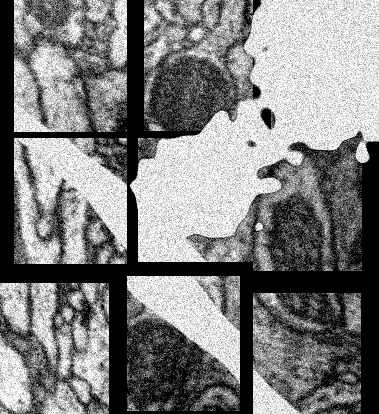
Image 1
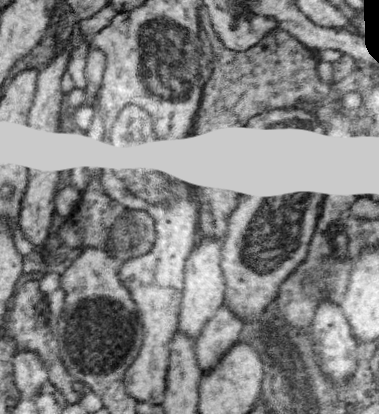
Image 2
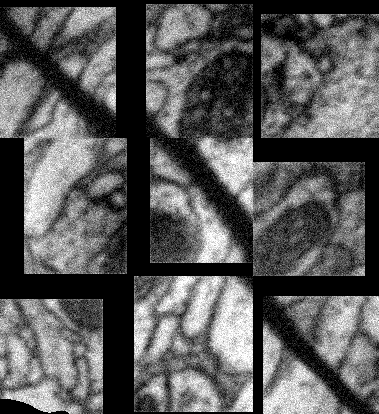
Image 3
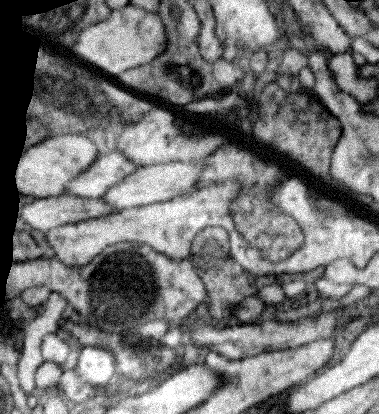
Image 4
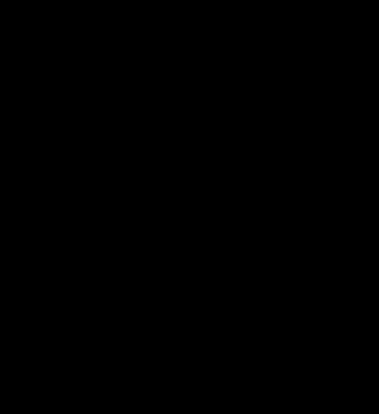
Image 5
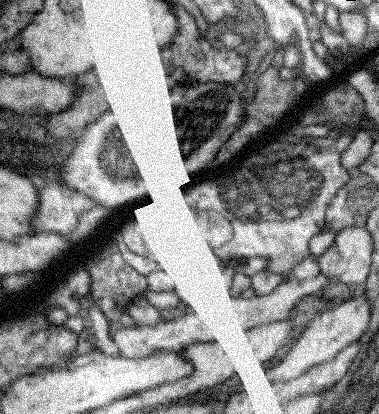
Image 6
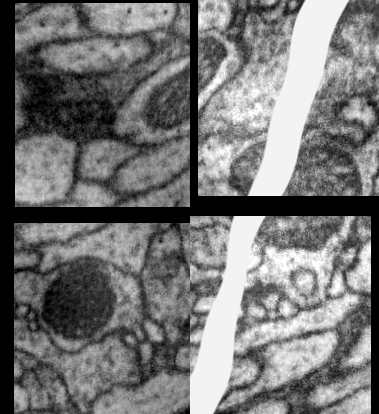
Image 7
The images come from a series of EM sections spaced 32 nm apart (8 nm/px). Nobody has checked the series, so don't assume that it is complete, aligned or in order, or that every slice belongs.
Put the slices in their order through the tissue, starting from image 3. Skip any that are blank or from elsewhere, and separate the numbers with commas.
3, 7, 6, 1, 2, 4

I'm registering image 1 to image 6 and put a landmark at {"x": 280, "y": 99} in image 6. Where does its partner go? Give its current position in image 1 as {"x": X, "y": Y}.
{"x": 318, "y": 363}

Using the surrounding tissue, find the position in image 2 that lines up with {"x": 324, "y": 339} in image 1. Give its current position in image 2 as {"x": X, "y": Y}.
{"x": 308, "y": 97}

